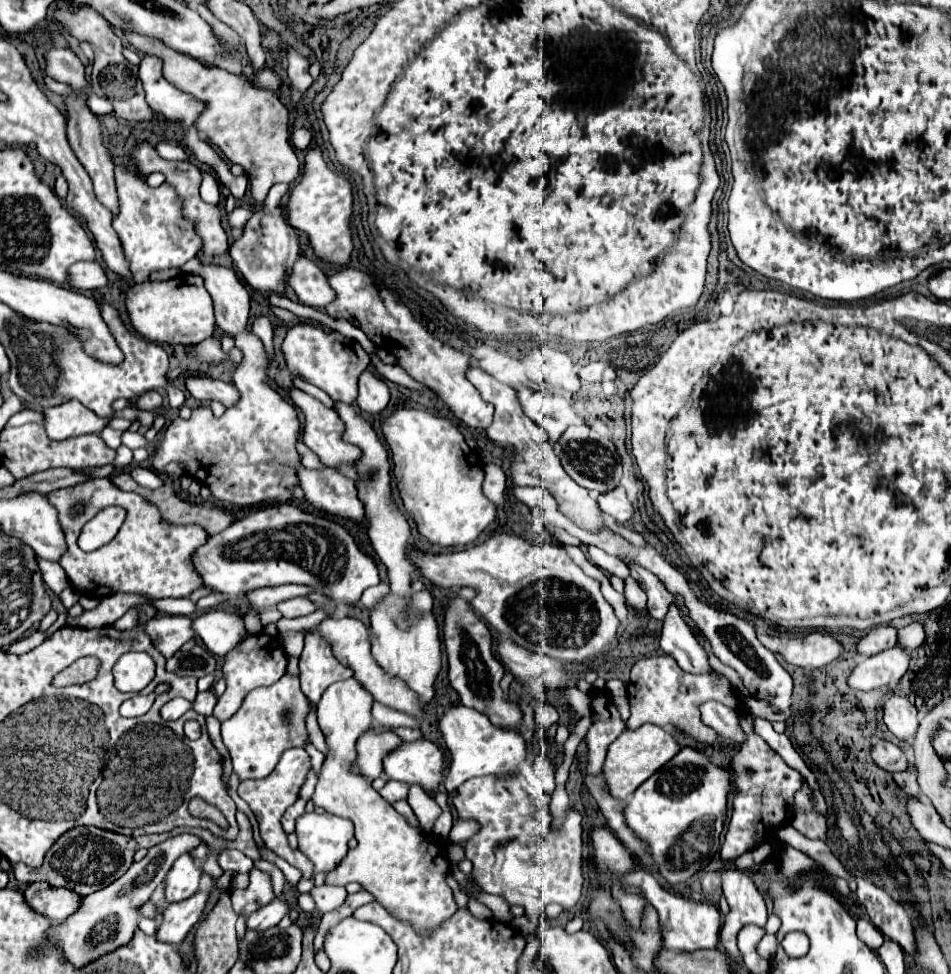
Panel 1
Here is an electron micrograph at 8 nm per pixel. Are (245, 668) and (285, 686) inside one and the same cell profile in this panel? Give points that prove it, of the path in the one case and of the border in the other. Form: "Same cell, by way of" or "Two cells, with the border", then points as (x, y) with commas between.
Two cells, with the border (221, 722), (234, 715), (244, 702), (246, 695), (250, 694), (250, 691), (276, 683), (280, 677), (286, 674)

